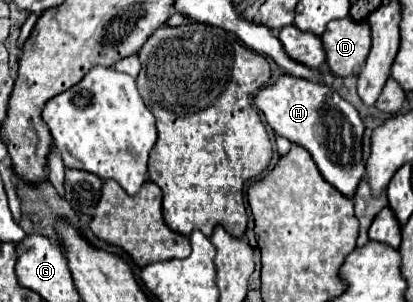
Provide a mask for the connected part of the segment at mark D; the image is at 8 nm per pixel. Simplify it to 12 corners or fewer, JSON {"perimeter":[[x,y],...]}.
{"perimeter":[[333,20],[321,36],[335,76],[351,76],[371,48],[367,22]]}

